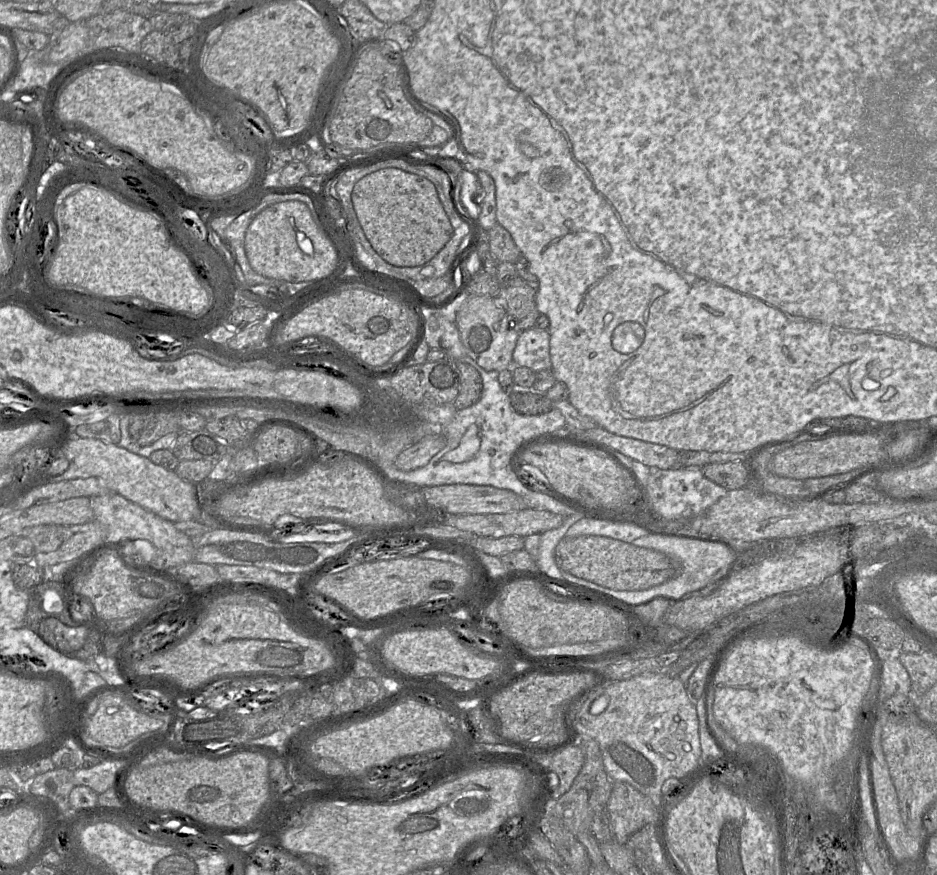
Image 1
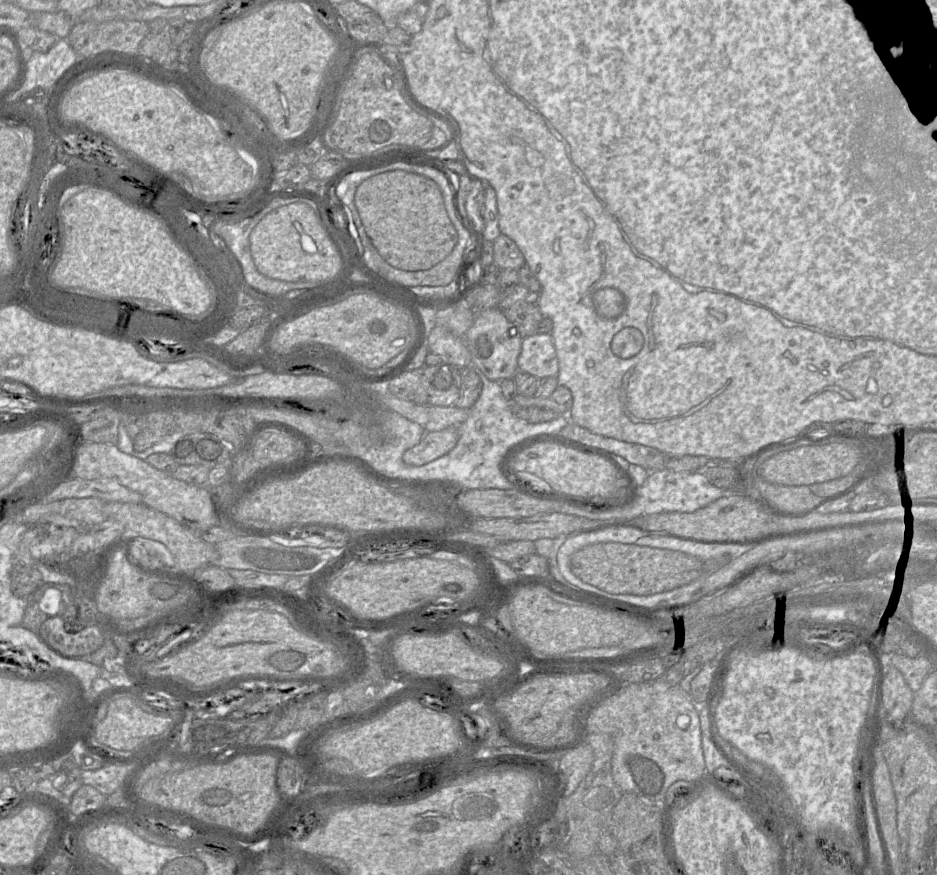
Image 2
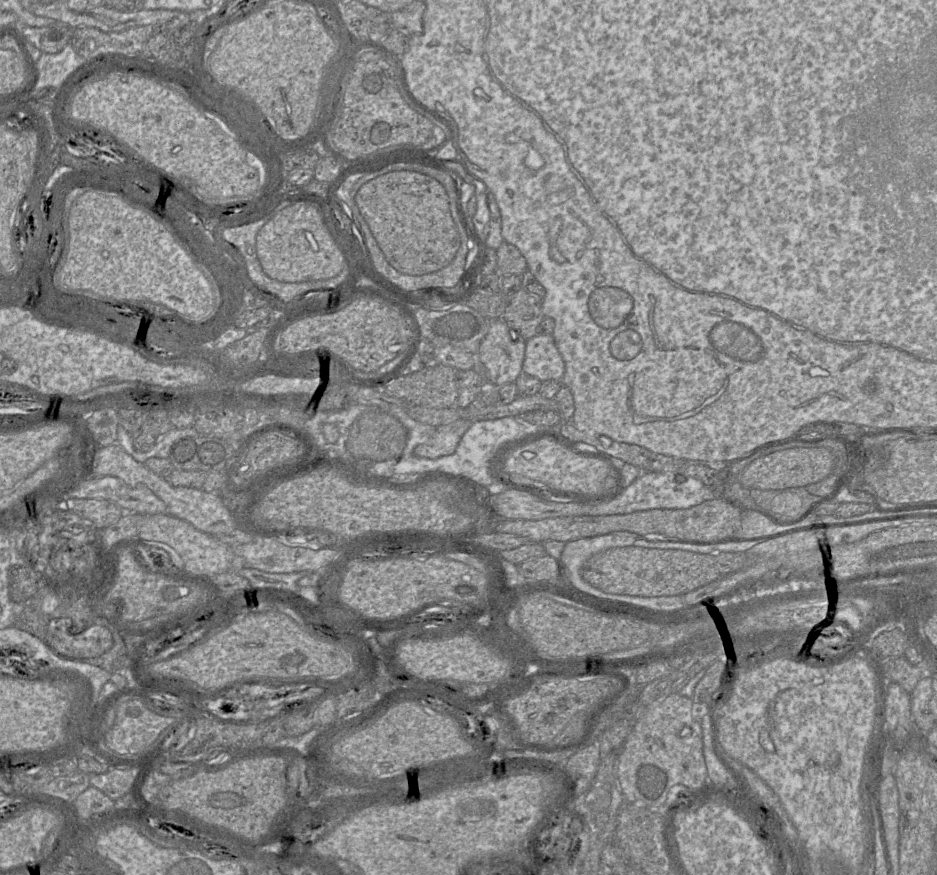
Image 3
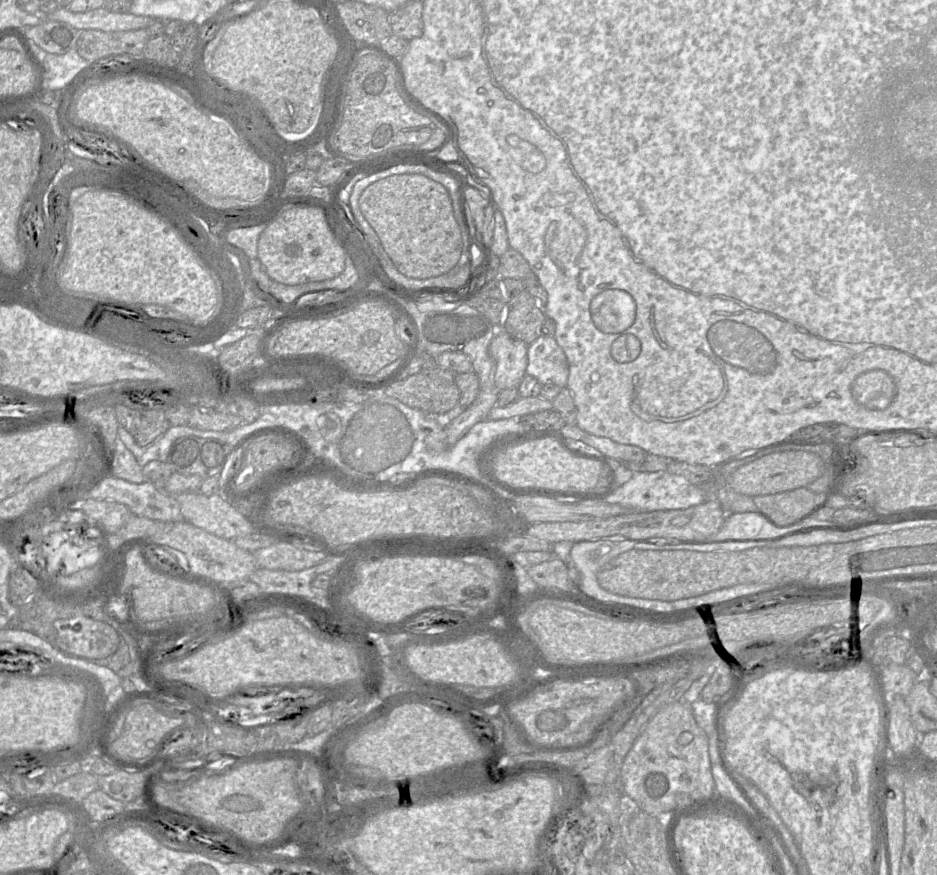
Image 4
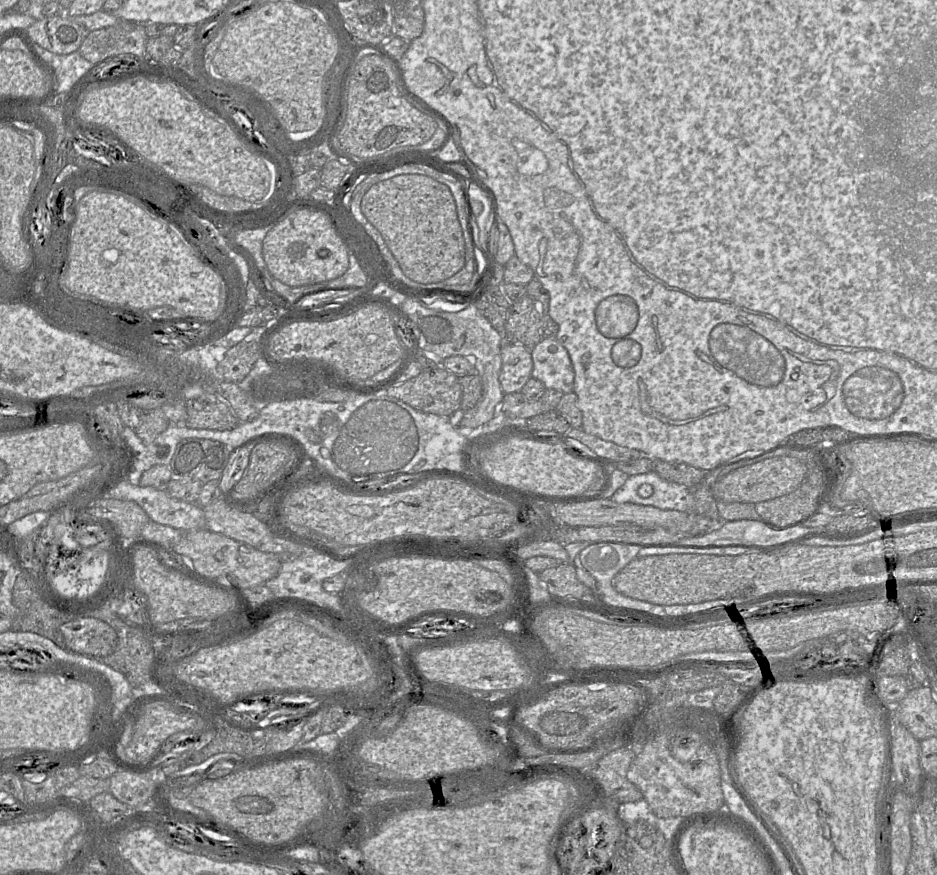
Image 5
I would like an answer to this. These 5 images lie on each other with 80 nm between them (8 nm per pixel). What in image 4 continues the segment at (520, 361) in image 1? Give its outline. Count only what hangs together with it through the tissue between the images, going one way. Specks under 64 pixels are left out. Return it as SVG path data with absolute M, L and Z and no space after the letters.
M540 336L528 345L526 374L536 378L542 385L567 386L569 365L563 349L554 337Z

